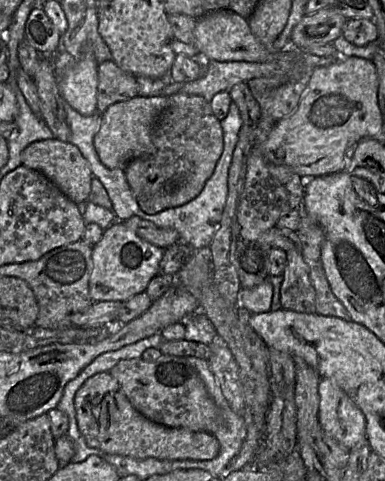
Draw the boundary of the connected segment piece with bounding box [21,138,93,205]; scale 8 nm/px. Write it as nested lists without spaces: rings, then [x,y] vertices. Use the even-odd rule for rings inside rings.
[[[54,138],[35,141],[21,152],[21,163],[42,173],[77,205],[88,200],[93,175],[87,160],[74,144]]]

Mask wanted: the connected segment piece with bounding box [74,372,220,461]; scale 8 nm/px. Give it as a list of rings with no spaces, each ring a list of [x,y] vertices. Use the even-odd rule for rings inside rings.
[[[109,372],[88,378],[75,394],[74,407],[77,426],[86,444],[107,454],[140,459],[206,461],[214,459],[220,450],[218,440],[210,433],[162,426],[141,415]]]

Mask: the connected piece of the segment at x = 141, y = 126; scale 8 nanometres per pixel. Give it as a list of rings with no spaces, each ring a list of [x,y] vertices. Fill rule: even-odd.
[[[135,96],[111,105],[101,116],[101,125],[94,137],[94,147],[103,165],[109,169],[124,168],[132,159],[150,148],[150,135],[155,122],[168,105],[168,97]]]

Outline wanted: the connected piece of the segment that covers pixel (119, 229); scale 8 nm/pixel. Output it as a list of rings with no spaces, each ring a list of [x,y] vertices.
[[[114,221],[103,230],[101,240],[92,249],[92,271],[89,277],[89,295],[92,302],[124,302],[144,292],[157,275],[162,257],[162,248],[137,236],[122,221]]]

